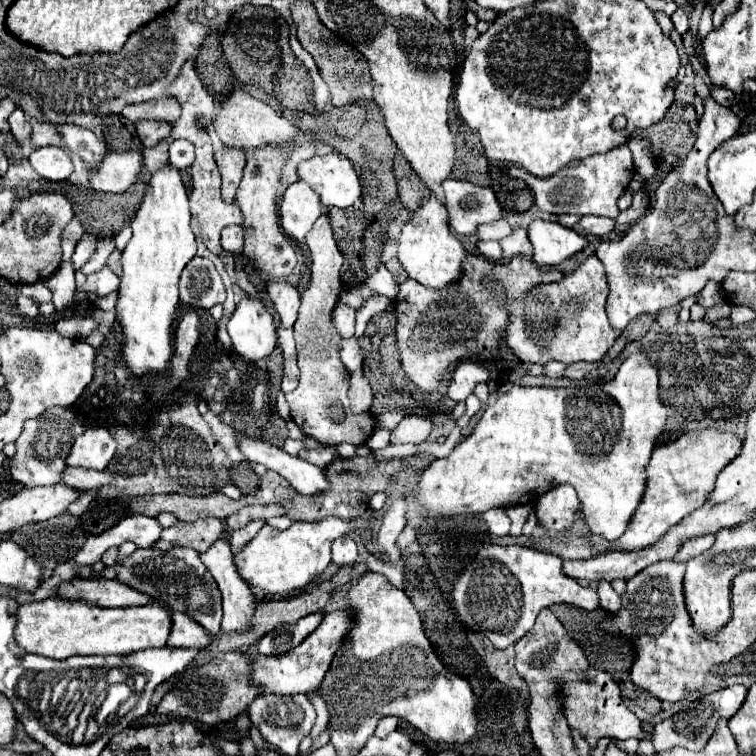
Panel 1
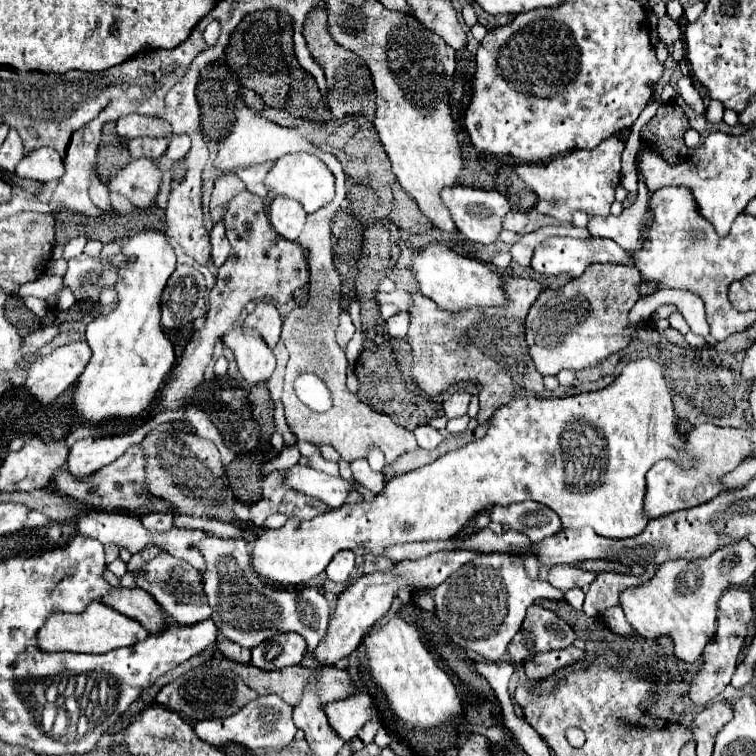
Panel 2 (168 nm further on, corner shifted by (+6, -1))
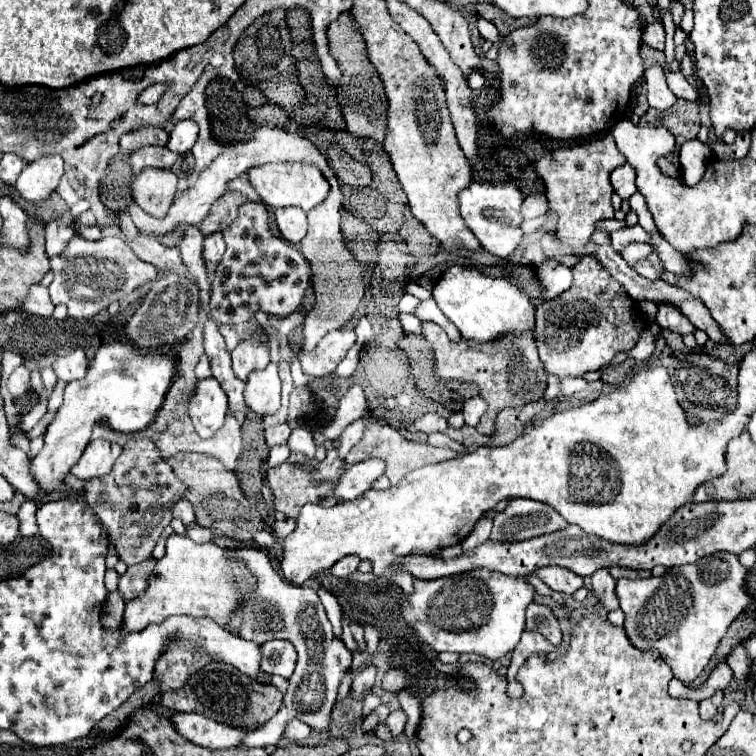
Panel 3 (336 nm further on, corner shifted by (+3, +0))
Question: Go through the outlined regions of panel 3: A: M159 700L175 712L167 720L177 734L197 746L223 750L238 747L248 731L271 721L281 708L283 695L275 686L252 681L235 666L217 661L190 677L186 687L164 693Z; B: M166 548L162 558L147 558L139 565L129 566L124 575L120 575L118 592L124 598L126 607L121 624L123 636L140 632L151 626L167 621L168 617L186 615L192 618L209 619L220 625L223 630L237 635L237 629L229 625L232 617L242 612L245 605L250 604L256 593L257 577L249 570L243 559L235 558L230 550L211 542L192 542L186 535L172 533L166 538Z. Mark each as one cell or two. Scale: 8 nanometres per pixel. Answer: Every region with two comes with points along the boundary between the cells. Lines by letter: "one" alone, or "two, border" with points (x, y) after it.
A: two, border (175, 712), (200, 712), (222, 724), (239, 726), (249, 730)
B: two, border (156, 560), (152, 565), (152, 569), (145, 577), (143, 590), (127, 602)

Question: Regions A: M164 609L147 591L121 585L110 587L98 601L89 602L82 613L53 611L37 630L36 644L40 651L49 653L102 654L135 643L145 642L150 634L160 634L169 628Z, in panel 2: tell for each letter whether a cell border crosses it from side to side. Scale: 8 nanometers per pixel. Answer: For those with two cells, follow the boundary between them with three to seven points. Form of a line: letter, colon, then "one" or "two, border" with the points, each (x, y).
A: two, border (99, 602), (135, 618), (150, 633)

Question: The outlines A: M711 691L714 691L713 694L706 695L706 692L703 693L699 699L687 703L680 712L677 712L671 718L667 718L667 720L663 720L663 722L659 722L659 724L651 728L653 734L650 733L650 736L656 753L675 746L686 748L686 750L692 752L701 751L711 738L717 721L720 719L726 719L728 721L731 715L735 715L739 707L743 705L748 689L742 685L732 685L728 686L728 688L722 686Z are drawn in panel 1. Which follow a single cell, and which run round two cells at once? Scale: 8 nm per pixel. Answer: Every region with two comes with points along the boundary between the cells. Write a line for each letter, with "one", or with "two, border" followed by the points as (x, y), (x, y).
A: one

